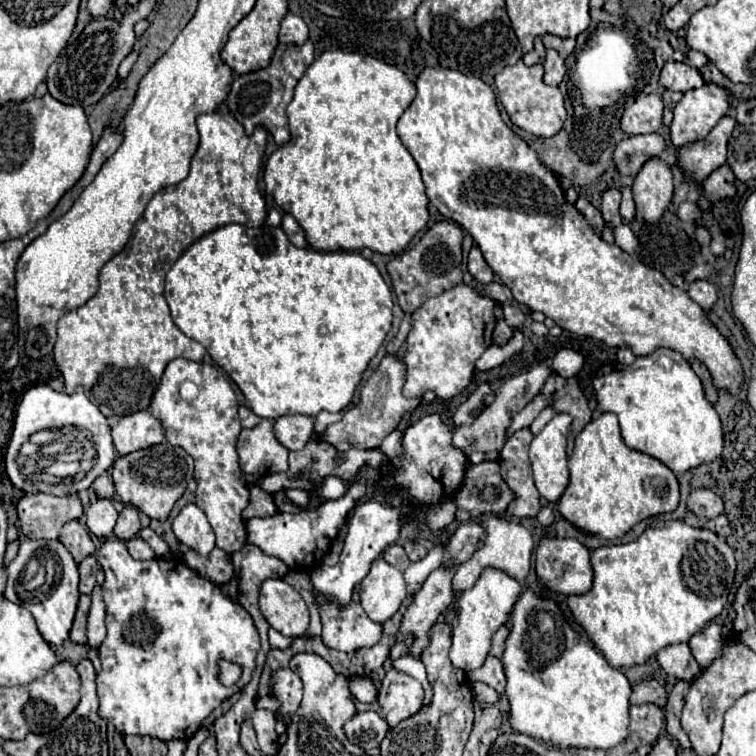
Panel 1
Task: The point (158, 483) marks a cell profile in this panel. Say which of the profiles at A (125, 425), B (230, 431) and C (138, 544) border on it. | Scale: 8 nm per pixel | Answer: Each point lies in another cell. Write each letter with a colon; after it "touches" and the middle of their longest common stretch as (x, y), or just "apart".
A: touches (141, 448)
B: touches (186, 452)
C: apart

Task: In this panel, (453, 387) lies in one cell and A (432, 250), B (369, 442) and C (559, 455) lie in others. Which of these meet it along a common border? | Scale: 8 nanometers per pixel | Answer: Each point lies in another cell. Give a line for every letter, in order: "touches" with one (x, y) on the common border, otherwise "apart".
A: touches (437, 294)
B: touches (404, 381)
C: apart

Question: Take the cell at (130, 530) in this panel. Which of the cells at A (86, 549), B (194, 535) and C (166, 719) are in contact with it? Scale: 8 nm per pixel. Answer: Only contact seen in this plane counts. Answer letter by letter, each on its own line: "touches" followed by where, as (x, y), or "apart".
A: apart
B: apart
C: touches (119, 539)

